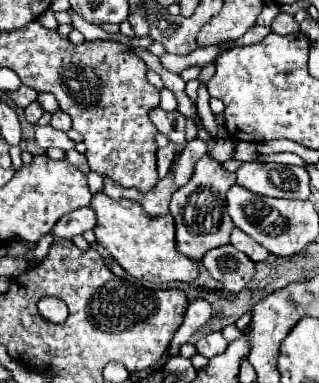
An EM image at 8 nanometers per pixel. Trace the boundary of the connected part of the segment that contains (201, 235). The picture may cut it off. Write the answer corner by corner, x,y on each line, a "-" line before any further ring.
199,127
197,137
207,143
207,153
203,155
203,159
197,161
191,181
173,193
169,213
175,217
177,251
199,263
209,249
229,243
233,221
229,219
229,213
225,211
225,195
229,187
235,183
235,175
229,173
221,163
211,159
211,149
215,147
215,141
209,137
209,133
203,127

